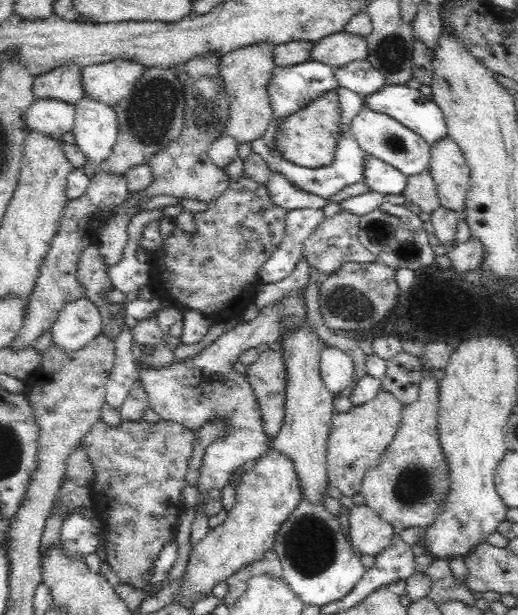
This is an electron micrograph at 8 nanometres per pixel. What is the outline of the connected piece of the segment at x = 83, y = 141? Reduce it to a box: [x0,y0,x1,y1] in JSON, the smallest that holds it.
[71,96,118,164]

